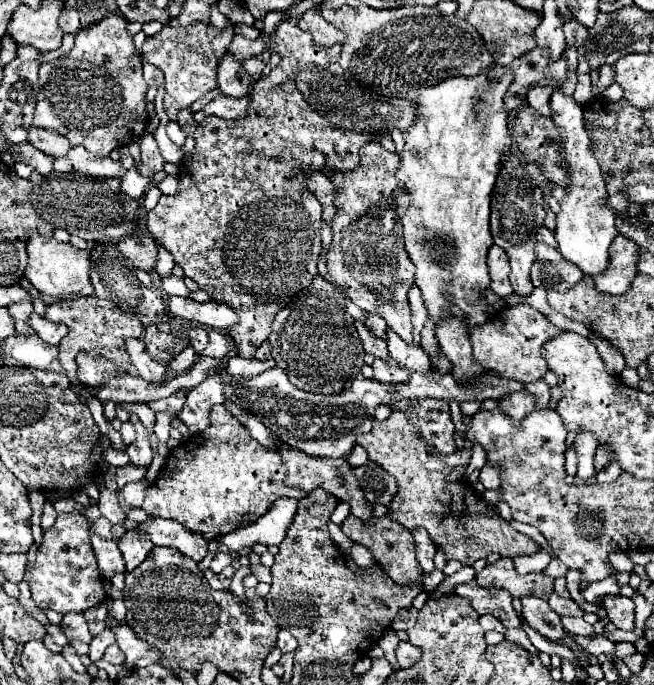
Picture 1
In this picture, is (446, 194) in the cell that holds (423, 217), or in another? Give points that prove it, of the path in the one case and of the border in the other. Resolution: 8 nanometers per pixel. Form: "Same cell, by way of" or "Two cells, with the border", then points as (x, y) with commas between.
Same cell, by way of (433, 203)

